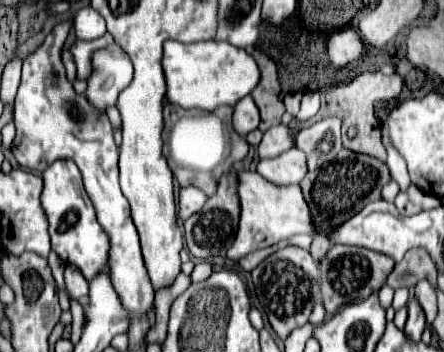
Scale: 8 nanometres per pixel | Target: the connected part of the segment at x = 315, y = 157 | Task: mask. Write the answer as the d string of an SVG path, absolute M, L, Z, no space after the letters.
M329 117L303 129L297 135L297 147L307 153L309 171L319 169L319 165L331 161L341 149L341 123L337 117Z

